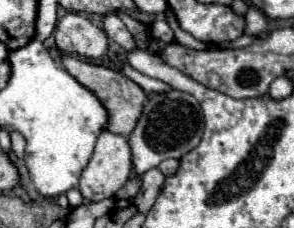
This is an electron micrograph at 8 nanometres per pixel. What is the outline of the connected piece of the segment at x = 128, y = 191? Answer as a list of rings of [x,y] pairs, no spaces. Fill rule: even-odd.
[[[131,178],[131,180],[115,194],[115,198],[129,198],[129,200],[131,200],[131,198],[137,194],[139,186],[141,186],[141,180],[139,180],[139,178]]]

